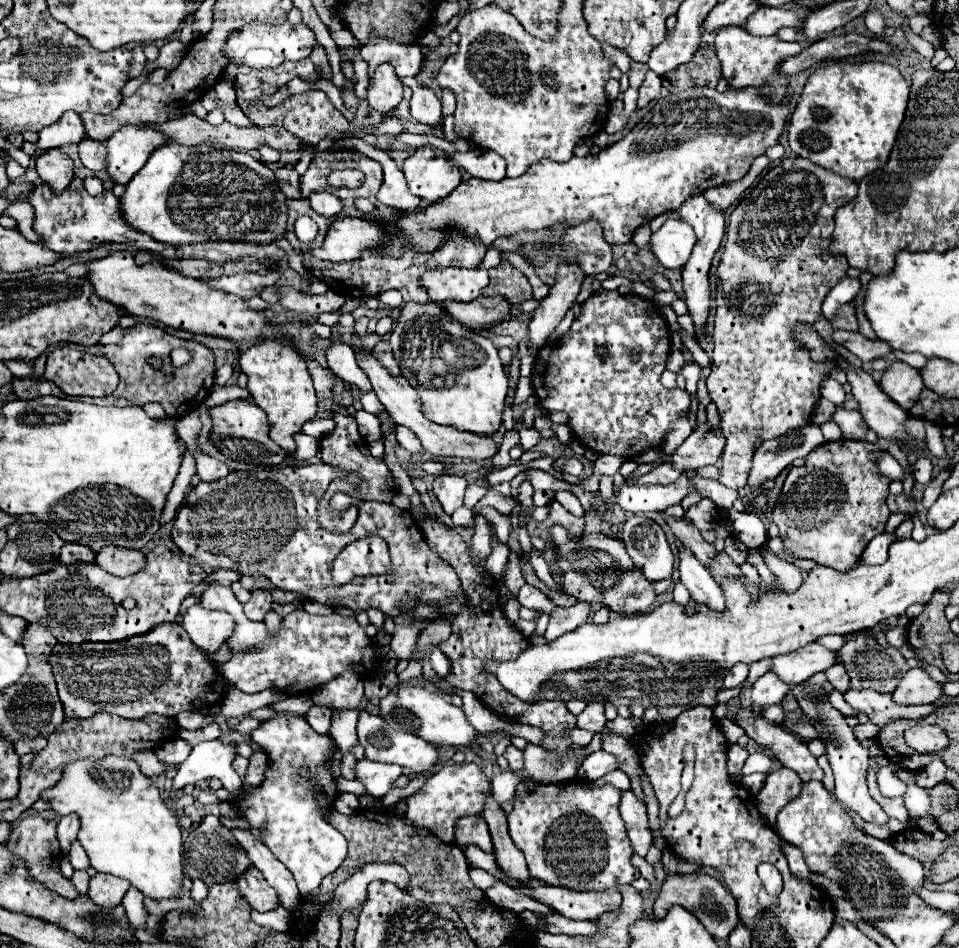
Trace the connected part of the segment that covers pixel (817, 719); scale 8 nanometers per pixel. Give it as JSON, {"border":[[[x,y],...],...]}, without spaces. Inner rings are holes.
{"border":[[[821,674],[821,686],[817,686],[817,680],[811,678],[799,686],[793,688],[793,694],[797,698],[797,702],[801,704],[801,708],[805,710],[805,716],[811,720],[811,724],[815,726],[815,730],[819,732],[819,740],[825,742],[825,756],[833,768],[835,774],[835,796],[837,800],[841,800],[843,804],[847,804],[851,810],[855,810],[863,820],[873,822],[873,824],[887,824],[889,816],[883,812],[883,808],[871,798],[869,790],[867,790],[867,768],[869,768],[869,750],[861,746],[861,742],[855,738],[853,730],[847,726],[845,716],[841,716],[839,710],[835,710],[827,696],[833,692],[835,688],[831,684],[827,684],[825,676]]]}

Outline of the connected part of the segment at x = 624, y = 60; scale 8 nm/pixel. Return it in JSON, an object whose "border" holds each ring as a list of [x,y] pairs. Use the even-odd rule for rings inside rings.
{"border":[[[605,46],[603,48],[605,50],[605,54],[615,62],[615,66],[619,68],[619,70],[623,70],[625,74],[629,74],[629,68],[631,68],[631,58],[623,52],[623,50],[617,50],[617,48],[609,48],[609,46]]]}

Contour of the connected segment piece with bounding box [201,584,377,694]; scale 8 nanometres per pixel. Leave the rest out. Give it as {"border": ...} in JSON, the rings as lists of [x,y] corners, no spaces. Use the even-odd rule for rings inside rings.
{"border":[[[209,586],[201,596],[203,608],[217,608],[231,612],[235,616],[237,626],[227,642],[233,650],[229,662],[221,664],[221,674],[231,680],[241,692],[259,692],[263,688],[307,688],[313,690],[315,686],[327,684],[337,678],[345,670],[353,670],[363,676],[363,658],[377,658],[371,640],[367,638],[365,630],[357,624],[355,616],[311,616],[303,608],[287,614],[281,622],[281,628],[275,636],[269,636],[263,622],[247,620],[243,612],[243,604],[235,598],[229,586]],[[257,646],[259,650],[253,650]]]}

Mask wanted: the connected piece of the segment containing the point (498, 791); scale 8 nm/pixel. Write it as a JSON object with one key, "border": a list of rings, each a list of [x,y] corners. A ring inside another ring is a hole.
{"border":[[[497,772],[497,774],[493,776],[493,780],[491,780],[491,794],[493,794],[493,798],[495,798],[499,804],[511,800],[513,794],[515,794],[515,786],[517,786],[519,782],[523,782],[523,780],[515,778],[511,772]]]}

